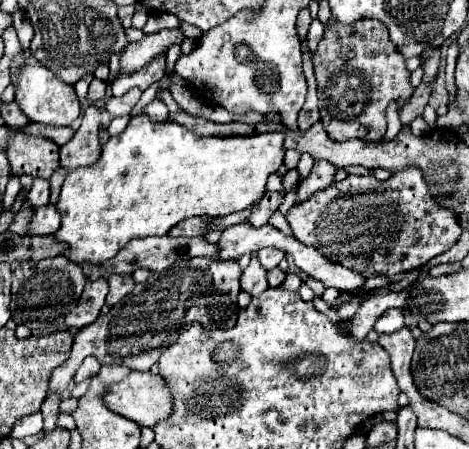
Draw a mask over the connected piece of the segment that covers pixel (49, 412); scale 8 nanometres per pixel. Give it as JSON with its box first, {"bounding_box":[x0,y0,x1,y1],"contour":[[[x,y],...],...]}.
{"bounding_box":[41,394,61,432],"contour":[[[49,394],[41,406],[41,414],[45,418],[45,428],[43,432],[51,432],[57,426],[57,416],[59,416],[59,402],[61,396],[59,394]]]}

